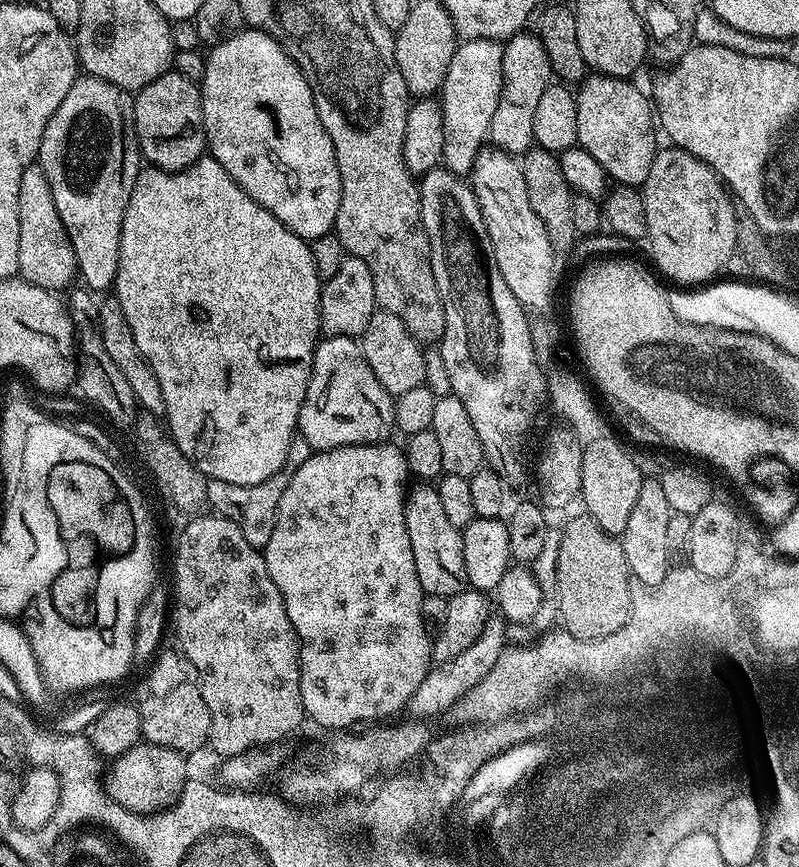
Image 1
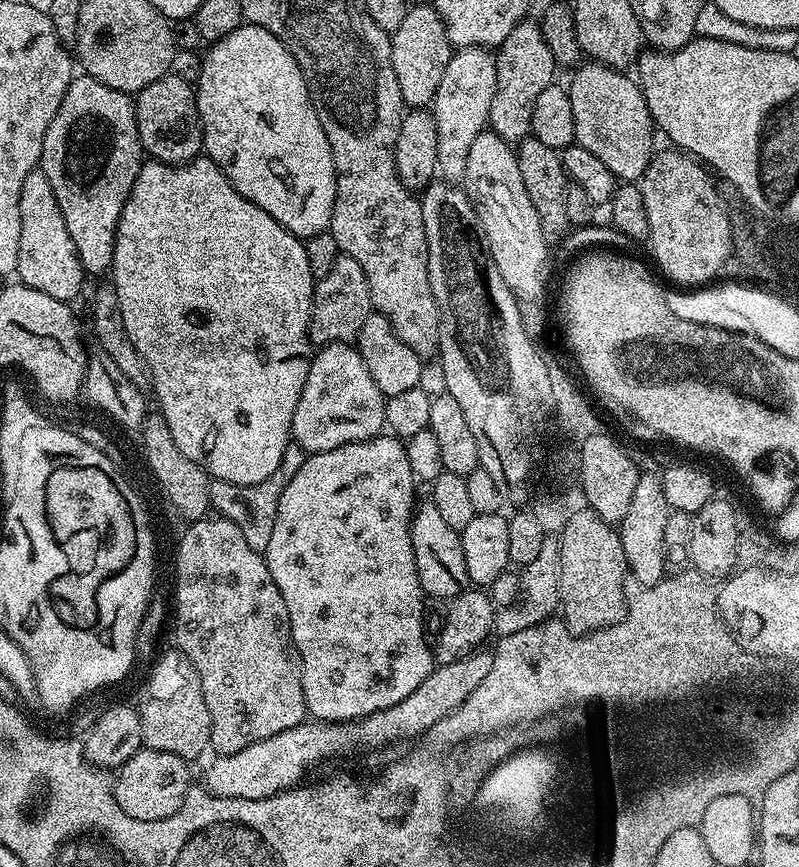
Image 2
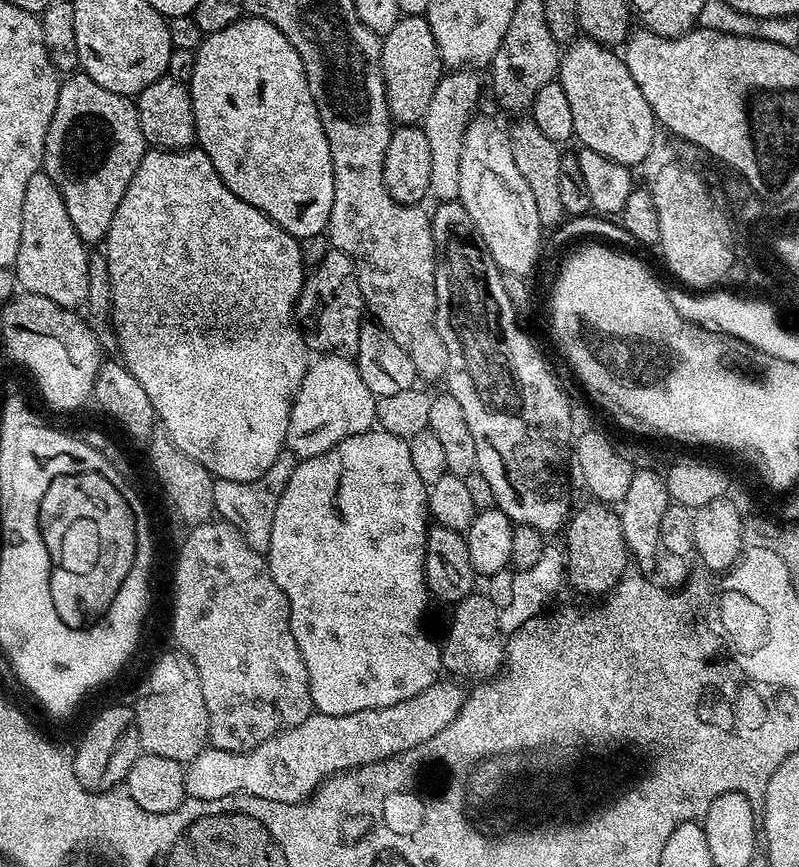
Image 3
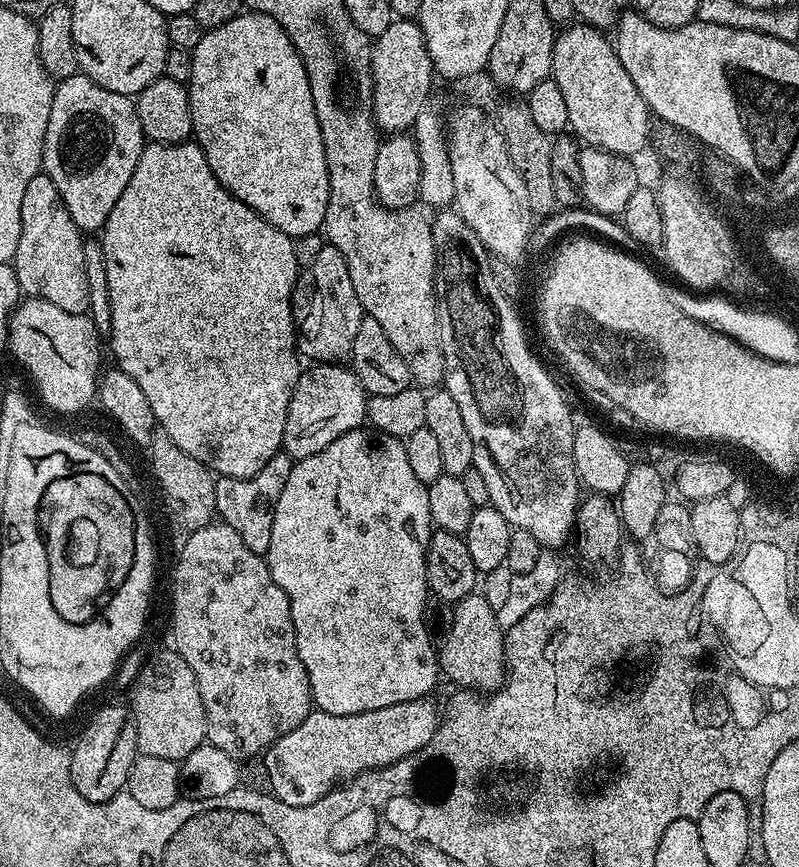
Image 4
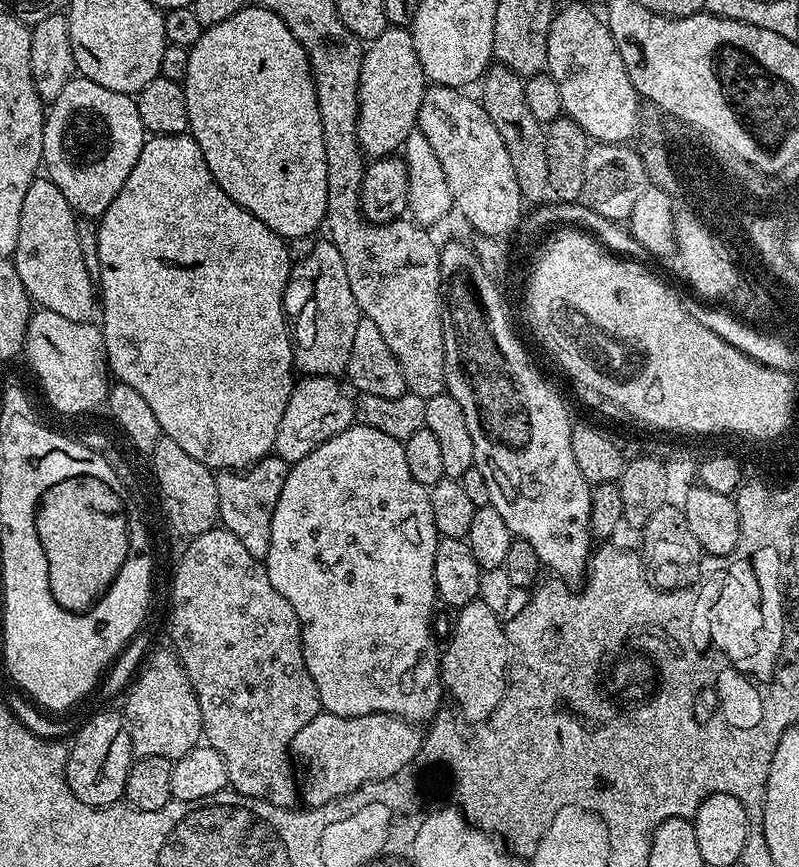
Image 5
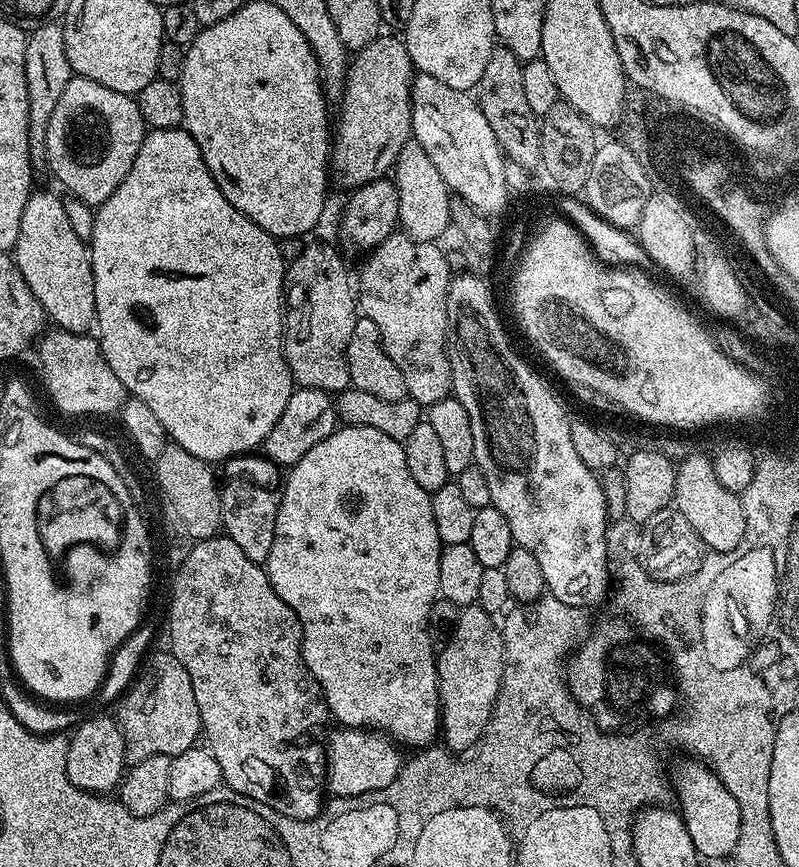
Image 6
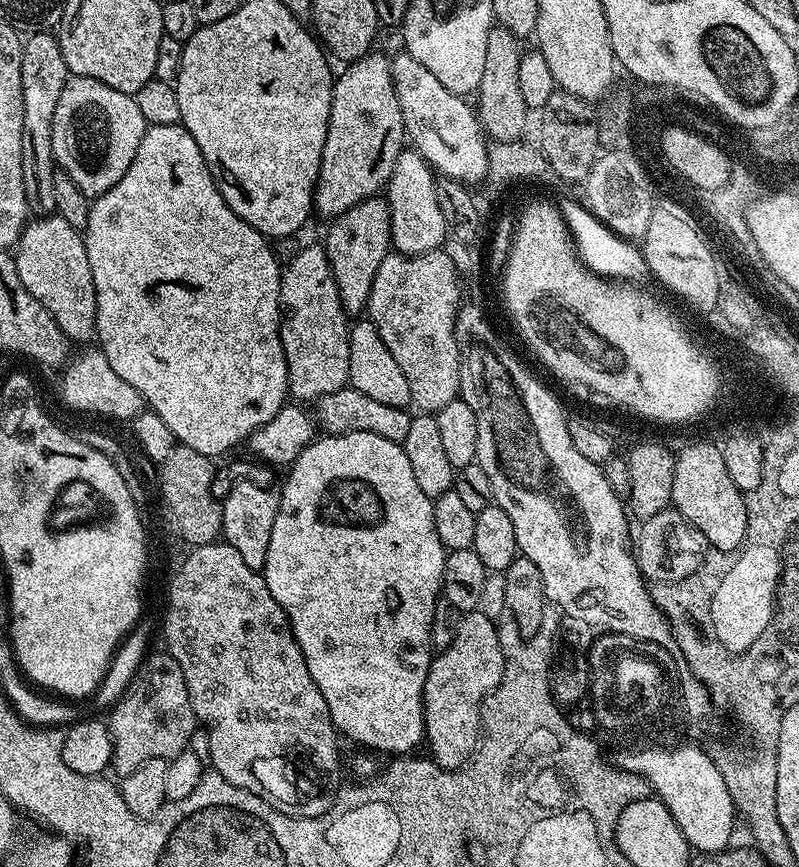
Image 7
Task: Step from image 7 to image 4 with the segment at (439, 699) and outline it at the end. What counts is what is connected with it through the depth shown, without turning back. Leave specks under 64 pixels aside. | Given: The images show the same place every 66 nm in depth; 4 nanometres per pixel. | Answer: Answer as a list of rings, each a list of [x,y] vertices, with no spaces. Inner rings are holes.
[[[473,594],[465,600],[456,601],[451,612],[452,625],[444,636],[444,645],[441,643],[438,648],[439,671],[443,675],[445,672],[454,683],[461,684],[460,688],[464,690],[481,694],[496,690],[506,679],[505,629],[499,626],[496,609],[490,606],[490,602],[486,602],[484,595]]]

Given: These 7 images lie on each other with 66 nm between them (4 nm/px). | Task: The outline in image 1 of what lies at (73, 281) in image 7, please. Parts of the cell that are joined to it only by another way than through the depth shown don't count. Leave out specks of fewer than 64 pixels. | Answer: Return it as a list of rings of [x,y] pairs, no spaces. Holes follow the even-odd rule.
[[[39,163],[31,164],[24,171],[22,186],[18,186],[18,266],[19,279],[49,290],[71,285],[71,280],[78,276],[66,226],[62,226],[58,206],[54,206],[54,190],[50,190],[50,182]]]

